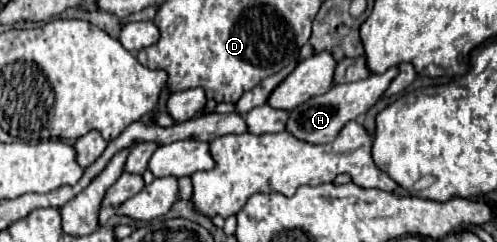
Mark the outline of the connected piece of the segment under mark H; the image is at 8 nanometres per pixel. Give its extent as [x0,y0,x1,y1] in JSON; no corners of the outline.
[287,66,399,144]

